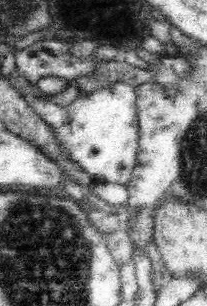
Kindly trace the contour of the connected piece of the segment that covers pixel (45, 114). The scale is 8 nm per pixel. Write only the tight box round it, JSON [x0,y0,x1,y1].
[30,83,139,185]

